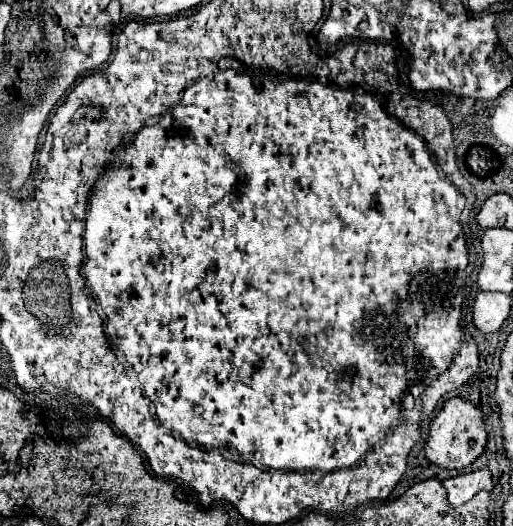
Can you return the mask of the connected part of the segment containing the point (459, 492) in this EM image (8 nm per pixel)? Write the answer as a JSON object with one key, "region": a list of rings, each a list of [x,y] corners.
{"region":[[[477,469],[471,473],[461,473],[461,475],[449,477],[443,481],[443,485],[447,489],[447,499],[453,507],[467,503],[483,489],[493,491],[493,487],[495,487],[489,469]]]}

